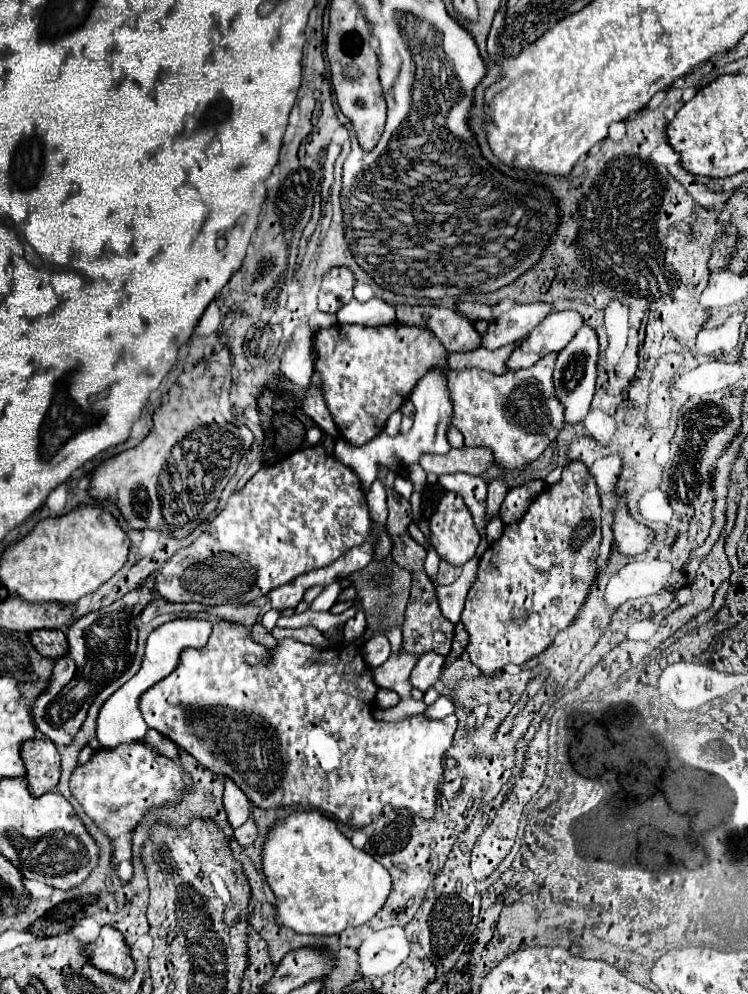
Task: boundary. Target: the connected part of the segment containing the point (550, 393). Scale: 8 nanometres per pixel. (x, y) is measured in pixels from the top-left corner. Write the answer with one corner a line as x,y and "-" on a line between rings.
547,355
529,369
493,375
481,369
447,371
447,387
453,403
451,423
463,433
467,447
489,447
493,459
505,471
521,469
541,457
563,429
563,409
553,389
557,355

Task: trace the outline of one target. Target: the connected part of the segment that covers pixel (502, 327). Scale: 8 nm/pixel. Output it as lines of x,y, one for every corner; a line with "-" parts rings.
527,303
509,307
489,323
489,329
483,333
483,347
493,351
523,339
549,313
553,313
553,307
547,303

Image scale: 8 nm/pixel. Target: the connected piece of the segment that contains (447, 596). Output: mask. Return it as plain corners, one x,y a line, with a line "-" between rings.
473,557
469,563
463,565
463,573
461,573
461,577
455,583
435,587
439,607
441,607
443,615
453,625
457,625
461,621
461,613
463,613
463,607
465,607
467,591
469,591
469,587
475,581
477,567
479,567
479,557

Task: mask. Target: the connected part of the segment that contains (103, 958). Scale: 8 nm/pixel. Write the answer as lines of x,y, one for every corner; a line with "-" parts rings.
109,925
101,929
101,935
87,947
91,963
97,969
109,971
119,977
131,977
135,967
121,933

